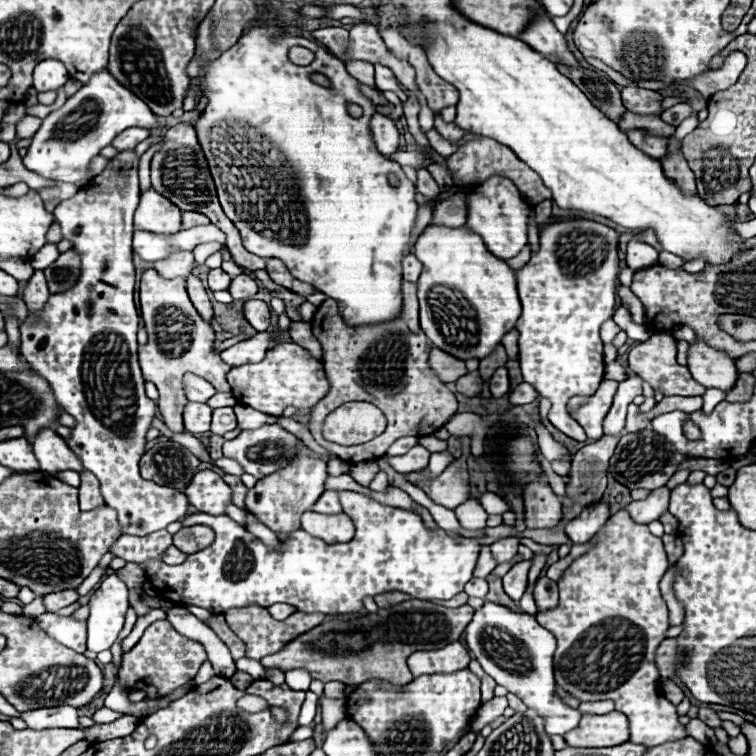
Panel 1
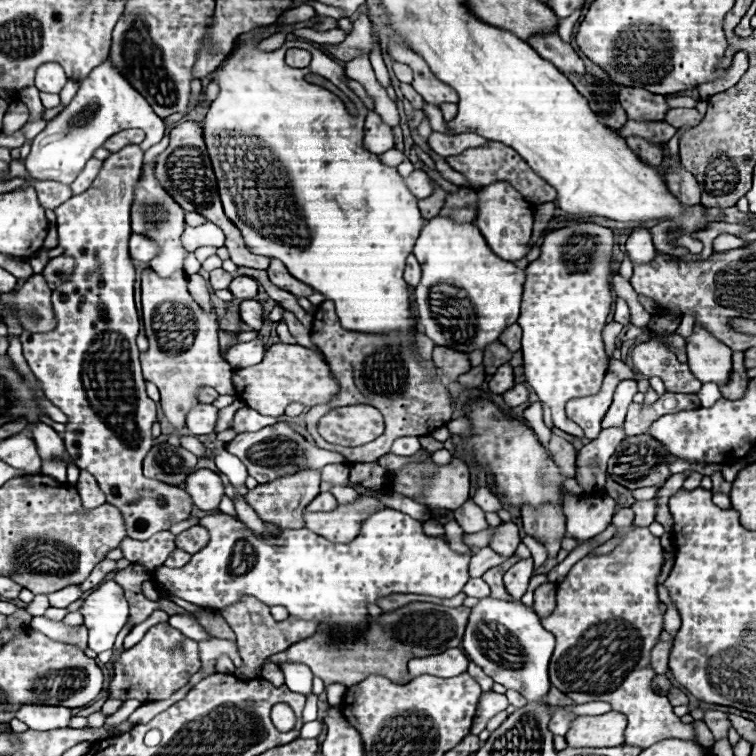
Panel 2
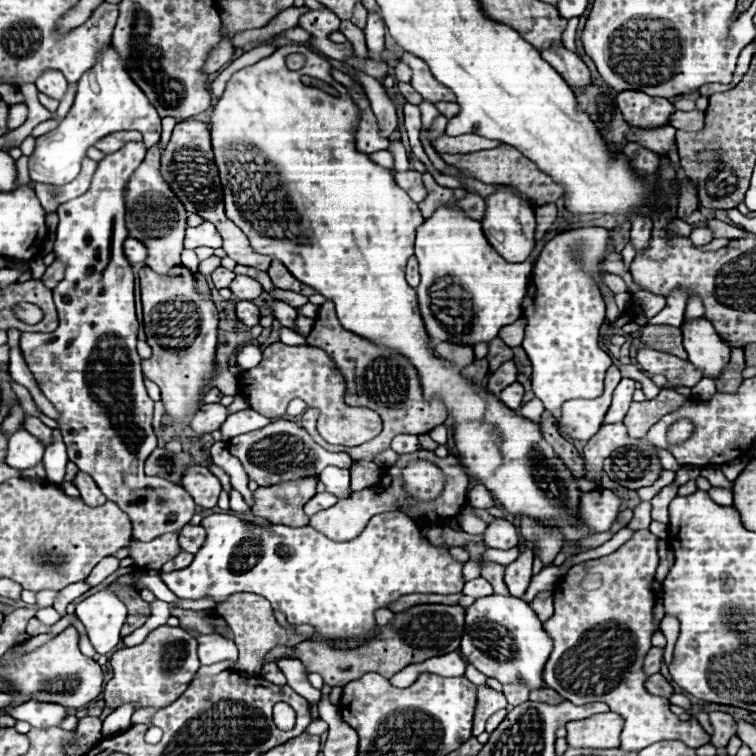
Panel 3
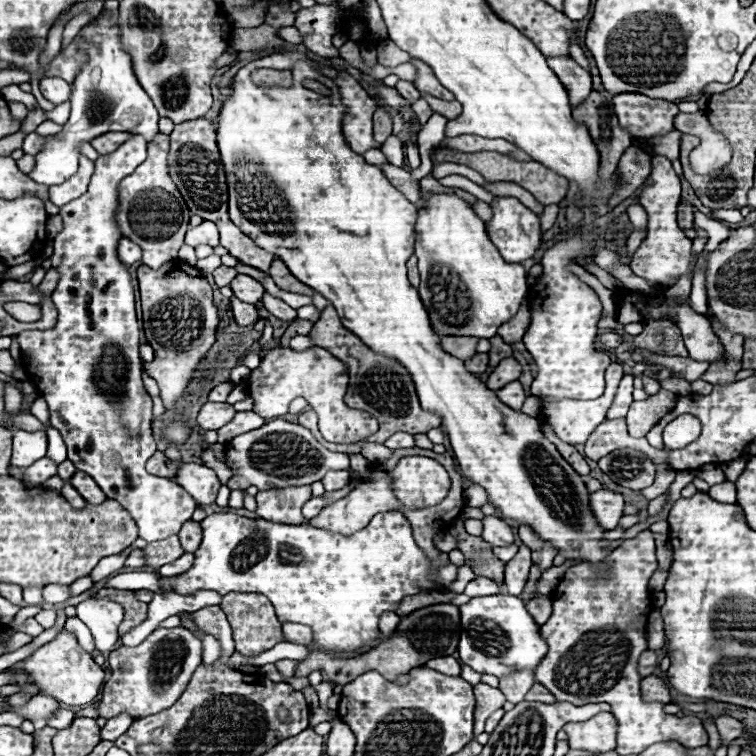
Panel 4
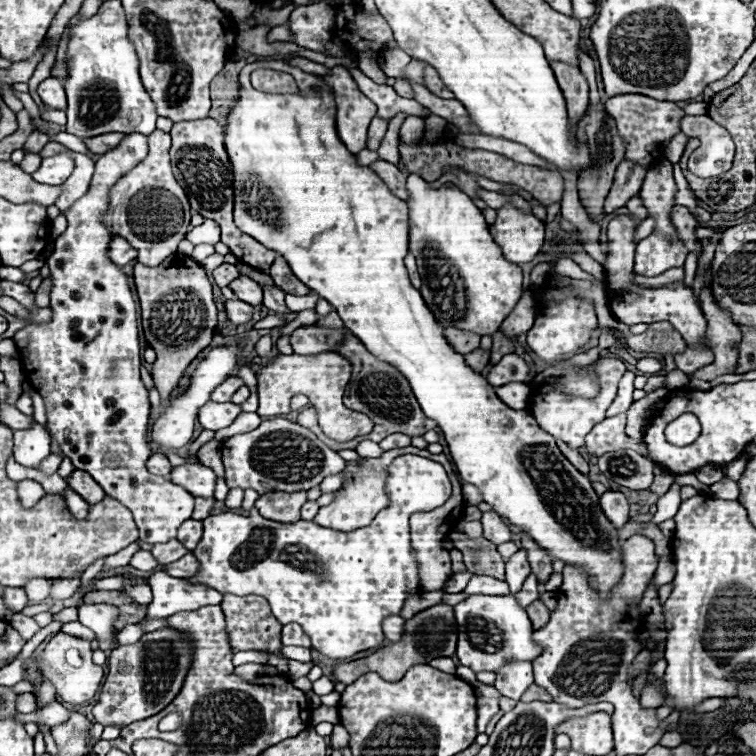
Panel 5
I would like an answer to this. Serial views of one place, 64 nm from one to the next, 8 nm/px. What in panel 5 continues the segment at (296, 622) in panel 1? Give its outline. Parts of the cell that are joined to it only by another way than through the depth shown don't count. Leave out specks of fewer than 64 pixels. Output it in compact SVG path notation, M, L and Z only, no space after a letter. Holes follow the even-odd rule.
M224 594L224 600L220 606L222 606L224 616L226 616L230 646L234 652L240 652L240 650L276 652L282 646L282 642L280 642L282 624L272 616L272 610L270 610L270 604L266 602L266 598L258 598L254 594L248 594L242 598L238 598L234 594Z

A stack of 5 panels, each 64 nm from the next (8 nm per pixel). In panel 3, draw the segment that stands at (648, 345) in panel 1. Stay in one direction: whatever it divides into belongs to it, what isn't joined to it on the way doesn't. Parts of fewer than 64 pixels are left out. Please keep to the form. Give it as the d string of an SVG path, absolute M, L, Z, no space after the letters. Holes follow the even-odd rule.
M648 346L636 352L636 362L642 372L664 374L670 386L694 388L702 380L700 370L694 368L688 360L680 360L674 354L666 354L662 350L654 350Z

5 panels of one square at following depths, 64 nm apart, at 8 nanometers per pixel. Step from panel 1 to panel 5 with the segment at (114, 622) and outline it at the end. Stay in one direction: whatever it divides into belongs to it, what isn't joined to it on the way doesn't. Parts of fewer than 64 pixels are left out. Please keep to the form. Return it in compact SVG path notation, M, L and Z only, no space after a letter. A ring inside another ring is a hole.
M82 604L78 606L78 620L92 628L96 634L96 640L102 650L106 650L116 636L114 622L118 620L118 608L112 604Z

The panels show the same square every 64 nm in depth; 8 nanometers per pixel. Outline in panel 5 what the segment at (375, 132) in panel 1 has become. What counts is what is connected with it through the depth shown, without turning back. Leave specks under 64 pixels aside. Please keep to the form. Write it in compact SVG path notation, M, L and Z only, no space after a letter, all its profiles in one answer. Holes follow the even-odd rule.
M332 68L332 72L326 74L324 80L334 88L336 94L338 136L352 154L358 154L366 148L368 126L370 120L376 116L378 108L358 90L358 84L346 68Z

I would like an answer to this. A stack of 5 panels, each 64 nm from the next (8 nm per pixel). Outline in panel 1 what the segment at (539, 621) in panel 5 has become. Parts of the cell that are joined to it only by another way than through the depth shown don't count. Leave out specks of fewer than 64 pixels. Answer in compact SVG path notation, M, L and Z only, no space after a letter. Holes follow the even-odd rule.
M546 576L538 578L534 598L538 604L538 610L548 610L558 604L558 584Z

